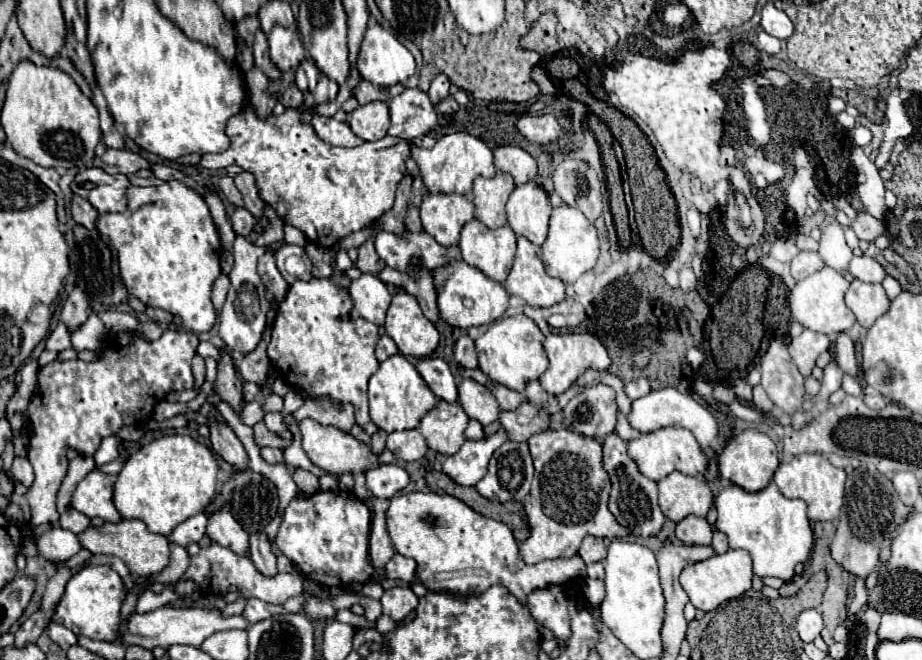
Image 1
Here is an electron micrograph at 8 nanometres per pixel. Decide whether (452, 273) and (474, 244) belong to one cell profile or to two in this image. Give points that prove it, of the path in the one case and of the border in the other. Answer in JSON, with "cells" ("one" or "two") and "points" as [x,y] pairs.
{"cells":"two","points":[[460,257],[468,265],[480,269],[490,279],[503,284]]}

